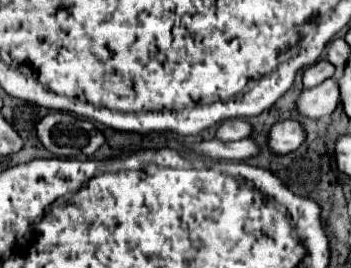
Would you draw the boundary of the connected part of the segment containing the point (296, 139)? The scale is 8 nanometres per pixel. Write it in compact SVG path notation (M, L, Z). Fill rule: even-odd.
M283 120L273 124L267 136L267 146L273 154L289 154L297 150L305 140L305 132L299 122L293 120Z

